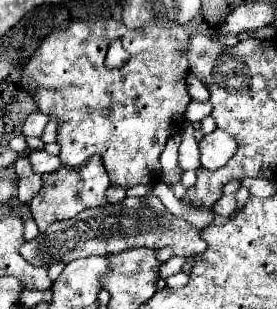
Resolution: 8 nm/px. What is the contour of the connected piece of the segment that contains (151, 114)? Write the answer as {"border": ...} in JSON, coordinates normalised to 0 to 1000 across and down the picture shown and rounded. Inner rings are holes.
{"border":[[[347,65],[347,71],[267,71],[238,97],[195,97],[173,110],[108,194],[79,214],[72,278],[130,317],[130,343],[152,369],[209,388],[209,466],[217,518],[231,537],[274,544],[310,524],[332,498],[361,498],[397,570],[404,602],[477,608],[491,595],[556,595],[578,583],[578,498],[628,421],[657,421],[657,388],[679,330],[693,324],[671,291],[679,194],[664,188],[664,149],[679,142],[679,104],[664,84],[592,91],[556,71],[513,91],[462,97],[433,65]],[[433,129],[448,162],[469,175],[448,220],[390,227],[375,181],[390,142]]]}

